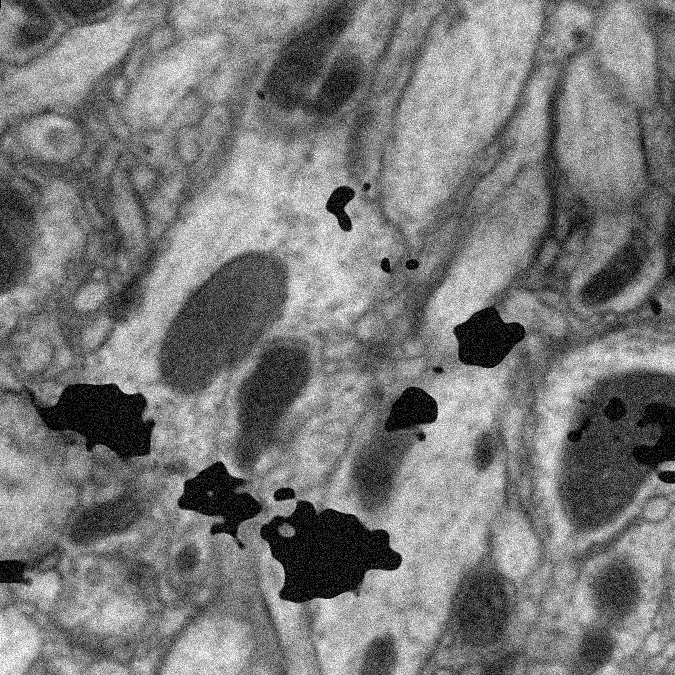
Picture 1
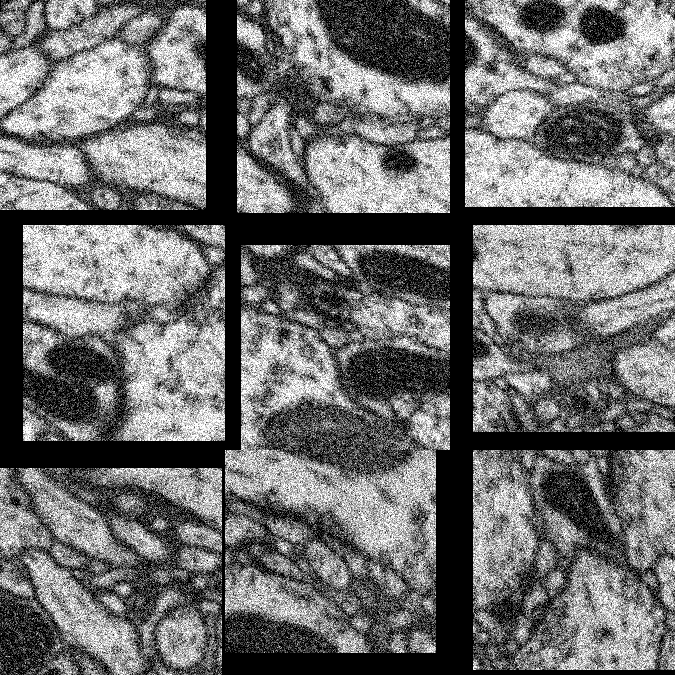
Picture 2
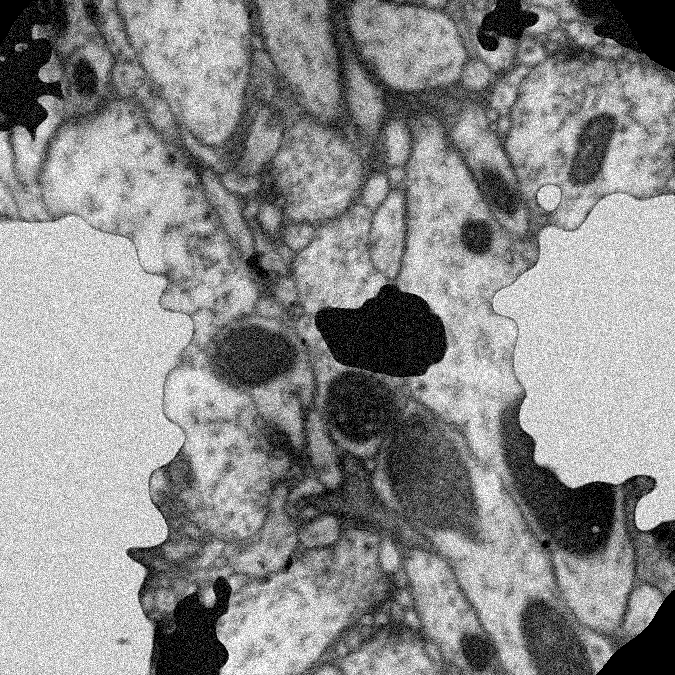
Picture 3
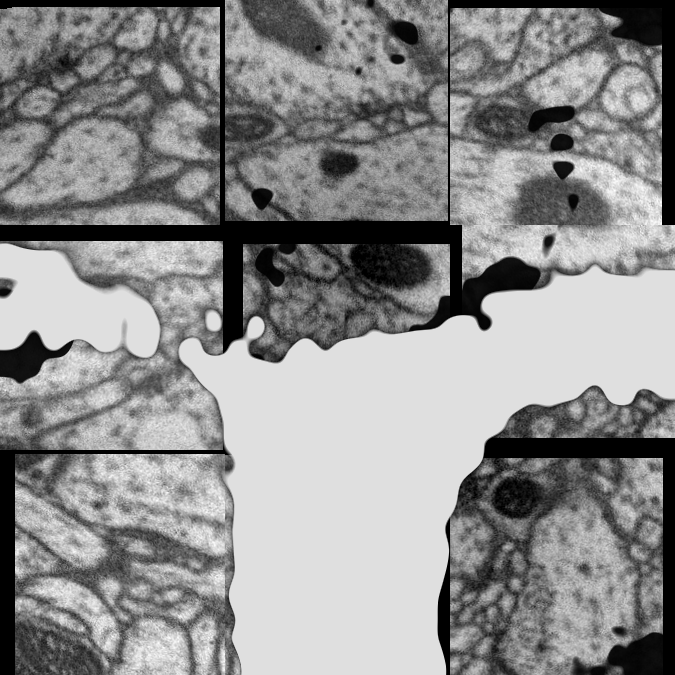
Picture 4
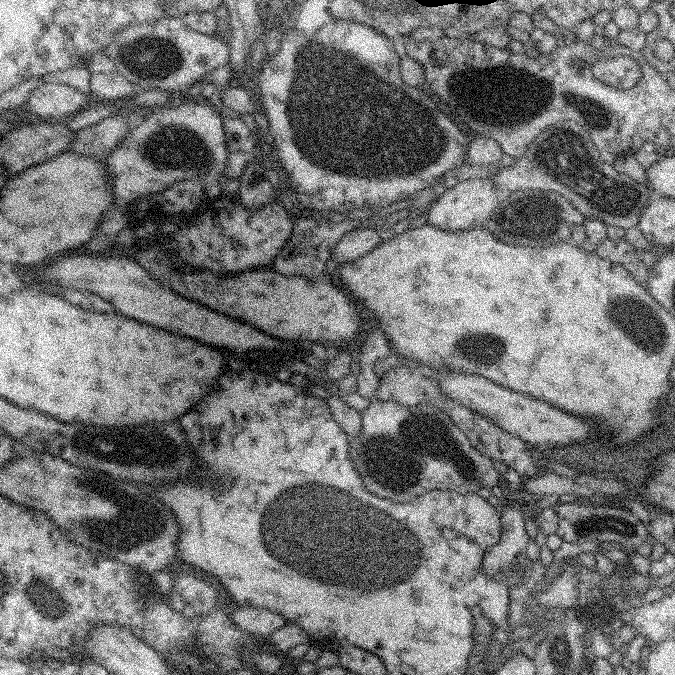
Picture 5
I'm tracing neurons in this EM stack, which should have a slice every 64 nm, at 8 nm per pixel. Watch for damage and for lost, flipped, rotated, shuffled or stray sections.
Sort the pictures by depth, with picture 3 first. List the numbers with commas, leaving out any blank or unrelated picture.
3, 4, 2, 1, 5

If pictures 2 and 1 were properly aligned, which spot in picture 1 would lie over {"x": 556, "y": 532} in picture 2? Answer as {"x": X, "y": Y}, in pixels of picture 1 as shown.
{"x": 113, "y": 472}

